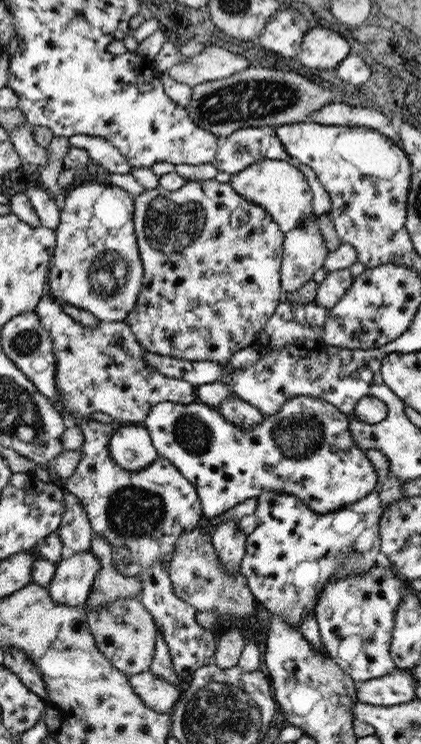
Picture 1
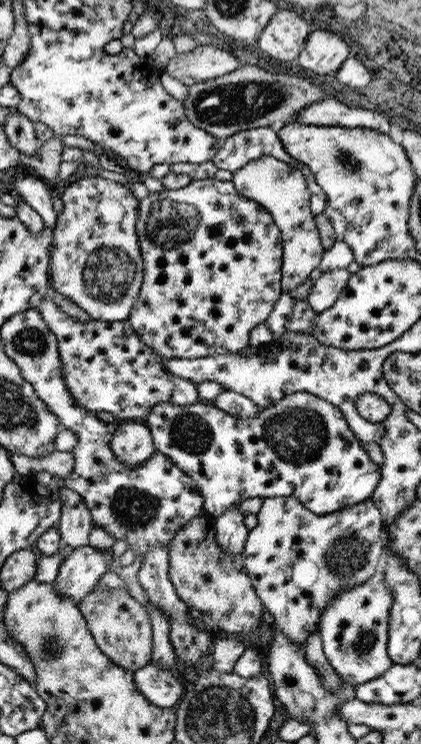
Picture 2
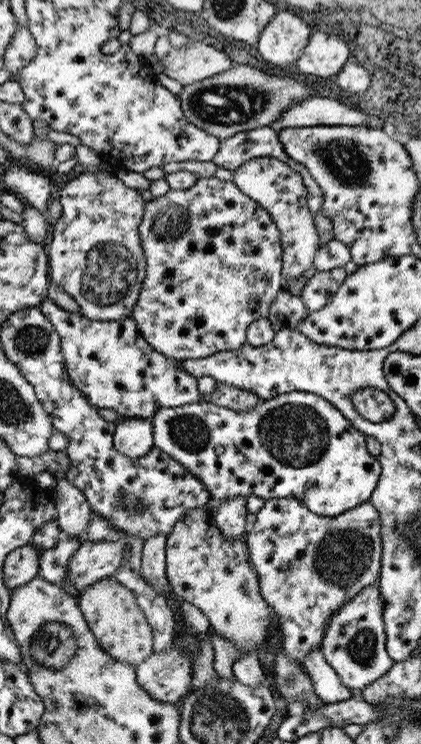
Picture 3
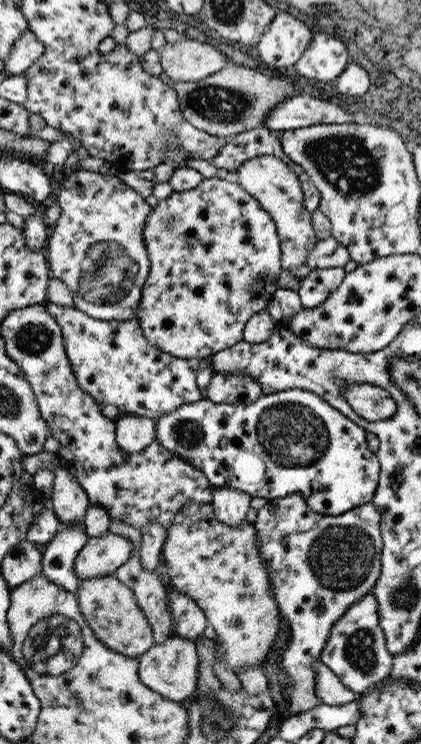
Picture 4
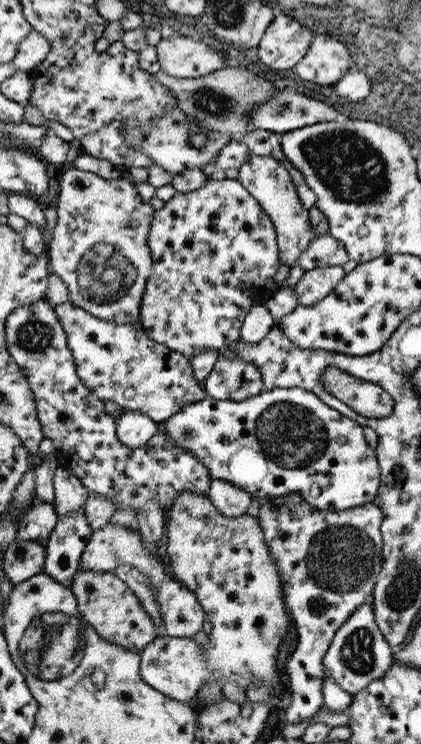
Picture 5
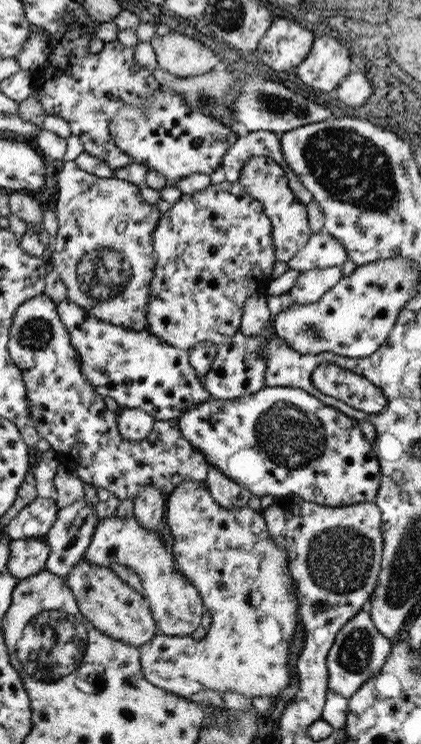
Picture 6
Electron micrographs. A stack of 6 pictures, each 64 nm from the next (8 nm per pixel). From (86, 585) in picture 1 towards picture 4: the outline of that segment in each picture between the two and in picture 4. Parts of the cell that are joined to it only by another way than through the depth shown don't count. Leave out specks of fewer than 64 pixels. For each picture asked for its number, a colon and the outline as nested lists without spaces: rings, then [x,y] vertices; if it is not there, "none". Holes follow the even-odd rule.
2: [[[89,544],[75,548],[75,552],[69,554],[59,566],[53,582],[55,592],[79,606],[87,594],[93,592],[99,578],[109,570],[111,558],[111,550],[99,550]]]
3: [[[83,540],[67,562],[69,574],[65,578],[81,594],[91,584],[115,574],[115,570],[123,564],[121,558],[123,548],[125,546],[121,546],[119,540],[105,540],[105,542]]]
4: [[[111,532],[89,538],[73,562],[73,572],[79,580],[111,576],[129,560],[131,548],[133,546],[129,540]]]

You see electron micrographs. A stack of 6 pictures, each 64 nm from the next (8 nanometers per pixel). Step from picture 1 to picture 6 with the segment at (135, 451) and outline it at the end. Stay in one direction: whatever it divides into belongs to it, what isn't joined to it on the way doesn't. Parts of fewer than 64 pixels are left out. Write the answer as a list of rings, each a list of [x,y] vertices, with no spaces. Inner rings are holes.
[[[119,408],[117,412],[117,428],[119,436],[131,442],[145,440],[155,426],[155,418],[141,408]]]

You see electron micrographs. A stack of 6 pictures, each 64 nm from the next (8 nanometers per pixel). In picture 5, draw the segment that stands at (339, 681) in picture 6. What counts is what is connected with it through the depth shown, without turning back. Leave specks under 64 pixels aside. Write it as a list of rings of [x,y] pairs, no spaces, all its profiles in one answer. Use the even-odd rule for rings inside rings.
[[[367,600],[353,612],[351,618],[347,618],[345,624],[341,624],[339,632],[335,632],[335,640],[331,642],[331,646],[323,656],[323,666],[327,670],[327,676],[333,678],[343,692],[355,696],[357,692],[367,688],[367,684],[381,680],[389,672],[393,656],[395,654],[391,646],[387,644],[387,640],[383,638],[383,634],[375,624],[375,612],[371,610],[371,600]]]

